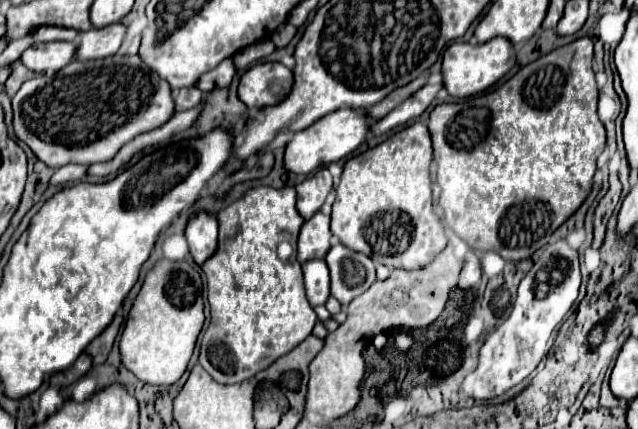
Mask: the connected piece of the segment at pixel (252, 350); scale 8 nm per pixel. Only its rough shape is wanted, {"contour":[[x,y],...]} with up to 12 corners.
{"contour":[[296,190],[218,212],[204,370],[266,370],[312,334]]}

